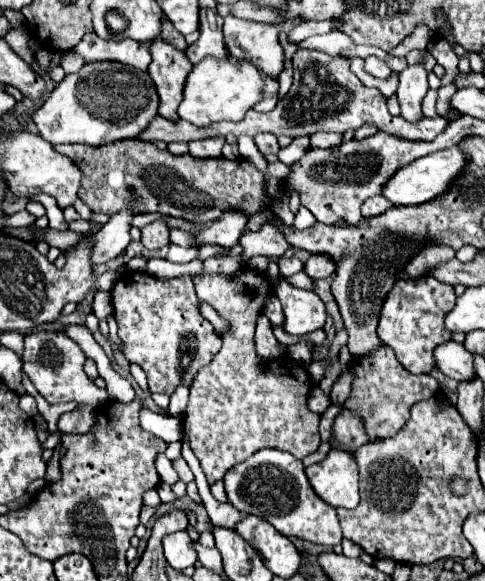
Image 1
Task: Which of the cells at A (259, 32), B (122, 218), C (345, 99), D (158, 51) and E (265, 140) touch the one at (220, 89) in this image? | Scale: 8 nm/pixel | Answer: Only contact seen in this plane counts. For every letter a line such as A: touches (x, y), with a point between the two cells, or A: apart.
A: touches (247, 61)
B: apart
C: touches (215, 122)
D: touches (183, 92)
E: apart

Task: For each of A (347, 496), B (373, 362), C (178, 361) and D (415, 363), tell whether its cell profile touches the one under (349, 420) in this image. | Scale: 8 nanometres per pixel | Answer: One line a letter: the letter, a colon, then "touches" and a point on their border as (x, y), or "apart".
A: touches (345, 450)
B: touches (359, 419)
C: apart
D: apart

